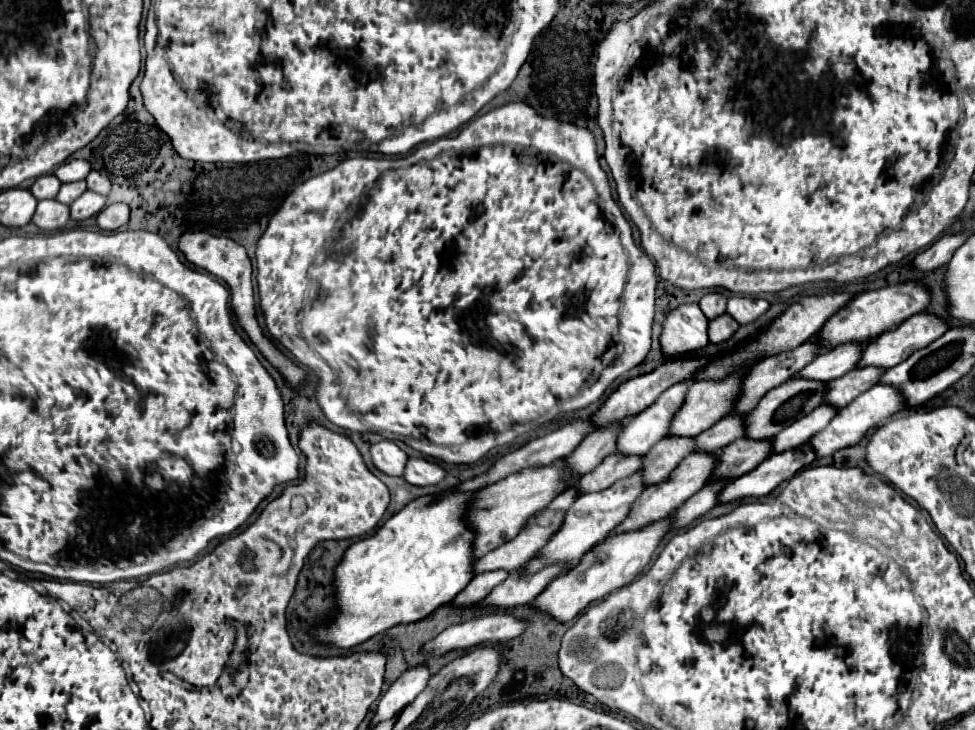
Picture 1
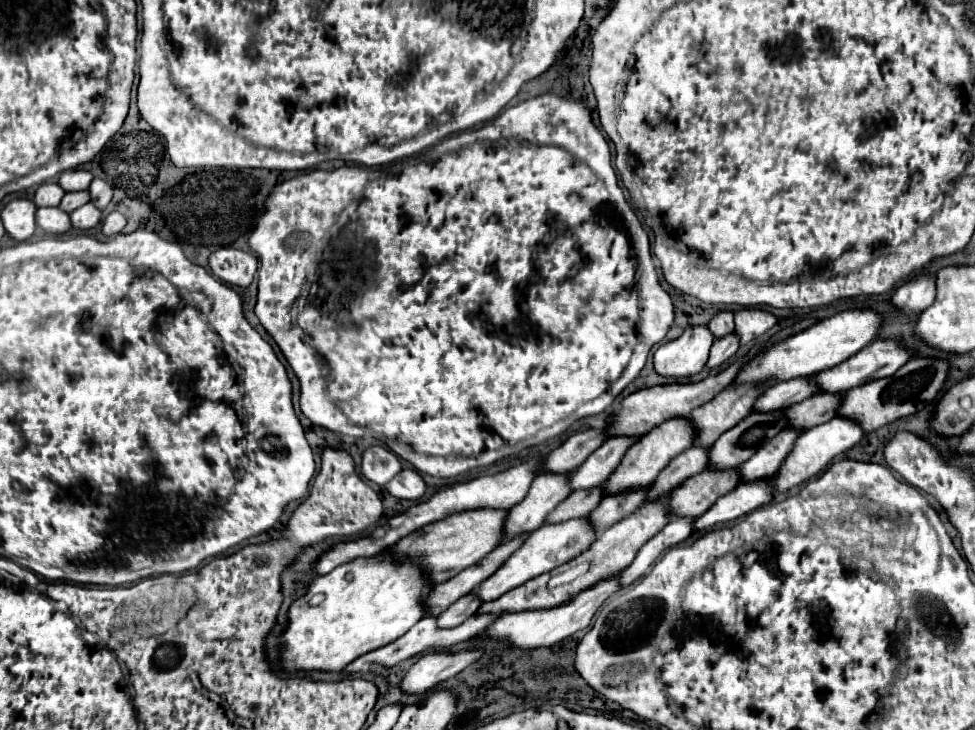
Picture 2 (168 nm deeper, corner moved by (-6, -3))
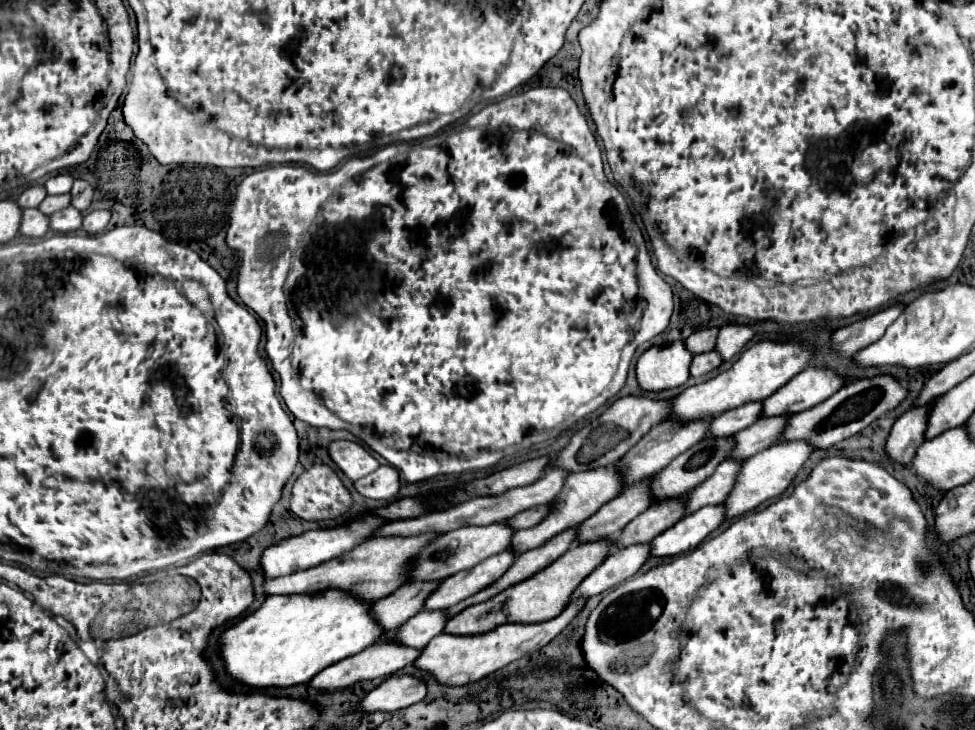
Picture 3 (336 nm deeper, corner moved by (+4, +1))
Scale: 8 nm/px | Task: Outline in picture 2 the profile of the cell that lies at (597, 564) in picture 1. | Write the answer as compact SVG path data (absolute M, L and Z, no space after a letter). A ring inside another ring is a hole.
M620 573L614 579L606 579L606 583L598 583L598 587L590 587L590 591L582 591L582 595L574 595L570 603L562 603L562 607L552 607L550 611L518 611L514 615L500 617L494 625L490 625L488 635L496 639L508 639L510 645L518 649L536 649L536 647L550 647L582 629L586 629L598 611L598 607L616 591L622 589Z

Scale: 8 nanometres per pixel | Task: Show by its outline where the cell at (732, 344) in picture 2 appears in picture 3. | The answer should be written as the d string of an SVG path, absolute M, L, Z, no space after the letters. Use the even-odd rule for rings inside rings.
M710 351L710 353L702 353L702 355L694 355L692 359L692 365L690 365L690 375L692 377L700 377L700 375L706 375L714 369L718 369L722 363L720 355L716 351Z

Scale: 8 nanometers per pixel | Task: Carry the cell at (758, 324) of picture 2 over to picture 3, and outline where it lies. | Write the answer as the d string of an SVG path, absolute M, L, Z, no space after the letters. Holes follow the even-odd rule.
M726 325L718 331L716 351L722 361L730 361L732 357L740 355L744 347L752 341L754 329L750 325Z

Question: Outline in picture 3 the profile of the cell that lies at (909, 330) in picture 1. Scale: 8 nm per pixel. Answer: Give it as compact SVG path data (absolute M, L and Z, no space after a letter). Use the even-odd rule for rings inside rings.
M804 369L762 403L760 417L796 415L834 395L844 379L830 369Z

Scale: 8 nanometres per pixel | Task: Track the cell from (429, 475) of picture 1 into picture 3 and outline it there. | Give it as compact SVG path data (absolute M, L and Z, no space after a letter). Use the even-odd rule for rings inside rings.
M382 465L374 473L354 481L354 489L368 499L394 499L400 489L398 471L390 465Z

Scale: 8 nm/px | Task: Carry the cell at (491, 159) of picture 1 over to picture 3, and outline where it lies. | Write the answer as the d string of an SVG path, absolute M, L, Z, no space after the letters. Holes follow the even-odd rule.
M536 87L518 95L508 95L508 99L486 105L468 121L448 127L442 133L412 143L396 143L384 147L378 155L350 159L330 173L312 171L300 165L276 165L266 167L262 171L254 171L246 175L236 187L236 197L228 213L226 245L232 251L238 251L240 257L240 299L244 301L244 305L256 311L256 315L266 323L264 351L274 371L282 379L282 399L286 401L292 415L308 425L328 429L340 429L342 419L346 431L354 433L372 451L382 455L394 469L398 469L398 473L408 483L418 483L434 475L460 474L462 471L495 467L506 455L529 449L539 438L543 441L547 435L557 437L620 392L626 383L628 370L638 345L650 341L668 327L668 319L674 307L672 289L656 273L642 232L634 223L634 217L626 205L624 195L620 199L620 191L606 179L602 171L602 151L598 147L594 131L588 125L586 115L578 109L576 101L570 97L566 89L556 87ZM304 389L314 391L322 401L312 397ZM506 409L516 409L520 415L514 417L514 413L500 413Z

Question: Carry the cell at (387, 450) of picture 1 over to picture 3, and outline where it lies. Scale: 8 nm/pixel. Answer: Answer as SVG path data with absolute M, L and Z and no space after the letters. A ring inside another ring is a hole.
M332 441L328 445L328 455L350 481L366 477L380 465L372 453L354 441Z

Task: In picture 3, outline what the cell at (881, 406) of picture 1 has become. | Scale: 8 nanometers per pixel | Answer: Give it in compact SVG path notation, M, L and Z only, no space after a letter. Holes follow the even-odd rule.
M788 441L788 443L776 443L776 445L756 453L752 459L746 459L742 463L740 475L736 477L736 485L732 487L732 491L728 495L728 501L724 501L724 509L726 509L724 521L736 519L738 515L750 513L764 501L780 497L788 489L788 485L792 483L792 479L796 477L796 473L800 471L800 467L804 465L804 461L810 457L812 451L814 449L804 441Z

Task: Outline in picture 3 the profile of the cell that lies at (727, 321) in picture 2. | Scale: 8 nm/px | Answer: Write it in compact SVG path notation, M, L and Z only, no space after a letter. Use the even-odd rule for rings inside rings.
M716 327L696 331L696 333L692 333L692 335L684 341L684 347L686 347L692 355L700 355L700 353L714 351L716 335L718 335L718 329L716 329Z

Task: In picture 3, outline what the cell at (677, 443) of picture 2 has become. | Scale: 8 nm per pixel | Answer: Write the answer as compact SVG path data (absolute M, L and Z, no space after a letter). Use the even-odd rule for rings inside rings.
M616 465L568 475L560 495L556 499L552 499L552 511L548 511L548 517L544 517L542 523L538 523L532 529L516 531L510 539L510 549L516 555L522 555L524 551L528 551L532 547L540 547L540 543L546 543L548 539L552 539L552 535L558 535L560 531L566 531L568 527L576 527L584 519L592 517L604 503L608 503L616 495L620 495L620 475L616 471Z

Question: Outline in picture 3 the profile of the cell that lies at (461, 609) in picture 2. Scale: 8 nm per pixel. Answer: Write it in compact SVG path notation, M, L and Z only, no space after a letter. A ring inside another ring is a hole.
M420 611L418 615L408 619L404 625L384 631L376 643L396 639L396 643L402 643L404 647L424 649L434 635L442 633L446 621L448 621L446 611Z

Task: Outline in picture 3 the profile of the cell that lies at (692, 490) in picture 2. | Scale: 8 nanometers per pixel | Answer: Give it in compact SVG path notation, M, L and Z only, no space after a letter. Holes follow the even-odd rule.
M668 499L652 503L644 513L640 513L614 541L616 549L624 549L638 543L650 543L662 531L672 527L684 515L684 499Z

